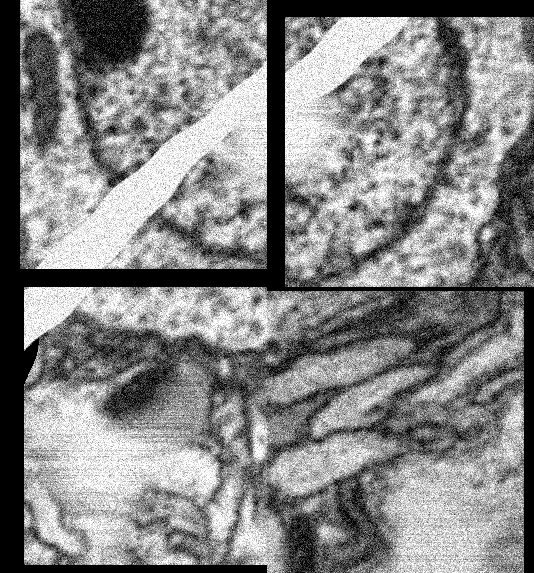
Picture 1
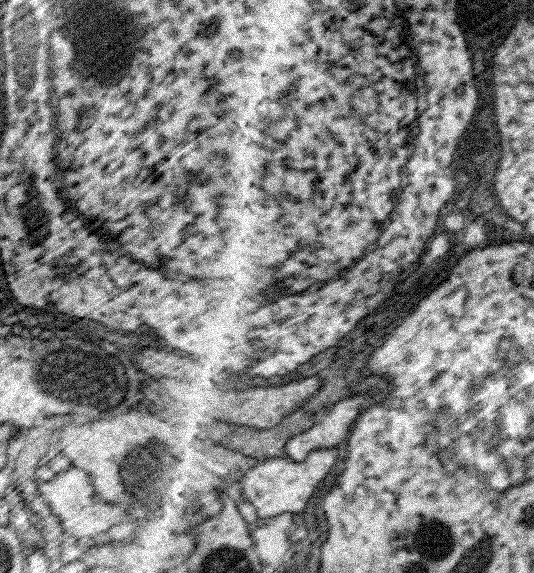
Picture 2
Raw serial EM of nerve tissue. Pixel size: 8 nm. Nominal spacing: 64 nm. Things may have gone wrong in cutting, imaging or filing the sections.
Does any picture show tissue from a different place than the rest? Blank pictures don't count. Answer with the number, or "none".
none

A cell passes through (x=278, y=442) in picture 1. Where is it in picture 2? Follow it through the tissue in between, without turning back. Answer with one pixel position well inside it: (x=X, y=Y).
(x=248, y=442)

